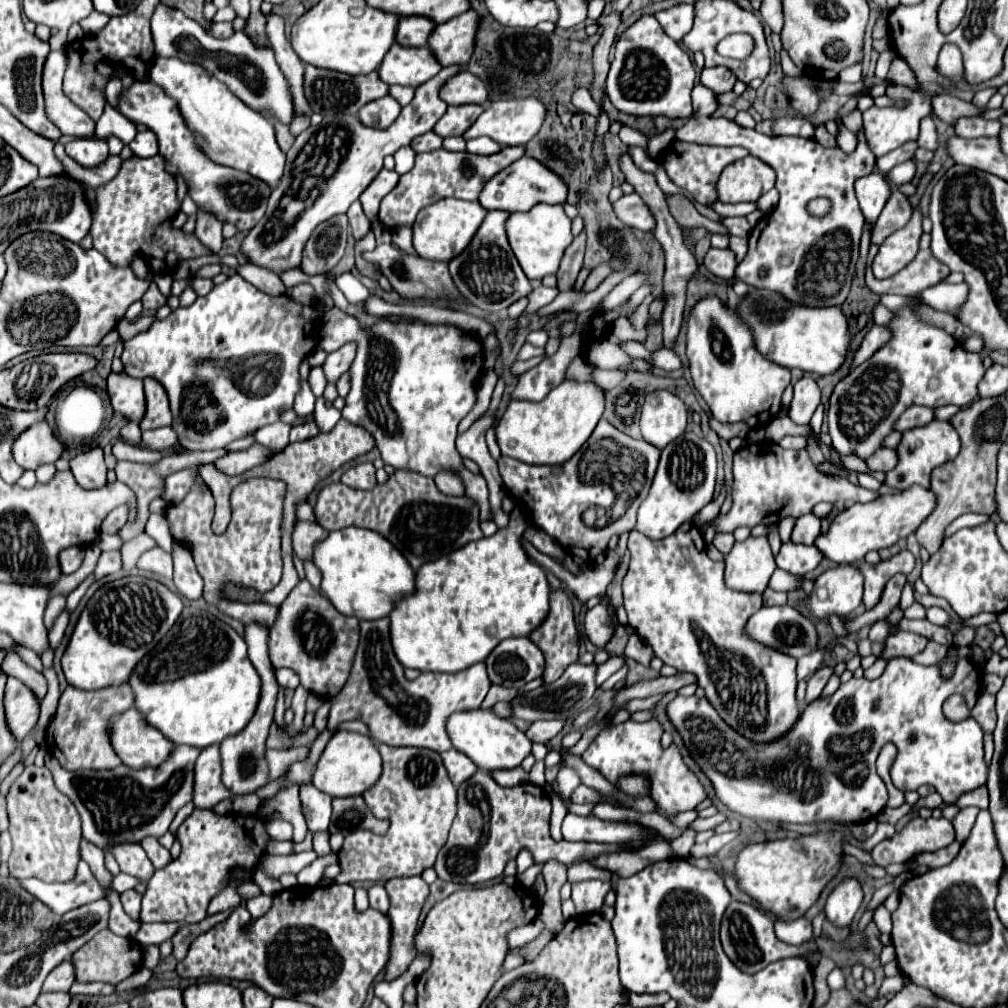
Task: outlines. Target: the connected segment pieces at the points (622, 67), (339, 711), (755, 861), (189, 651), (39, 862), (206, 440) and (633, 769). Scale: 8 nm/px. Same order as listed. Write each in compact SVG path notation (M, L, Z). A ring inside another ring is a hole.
M641 15L615 43L615 59L611 63L611 69L609 69L609 75L607 75L607 87L605 87L605 93L607 97L611 99L611 103L623 111L623 113L633 113L633 115L667 115L667 117L687 117L693 113L691 109L691 89L693 89L693 83L695 83L695 69L693 69L693 63L689 59L689 55L681 49L681 45L673 39L669 39L669 35L665 35L665 31L661 29L661 25L657 23L657 19L653 15Z
M383 617L377 621L361 621L359 623L359 647L357 647L357 653L353 659L349 679L337 695L329 697L329 703L331 703L329 723L331 723L331 715L333 715L333 721L337 721L337 725L341 721L359 719L369 727L373 741L389 743L393 747L403 747L403 745L425 747L425 749L433 749L433 751L441 753L441 751L447 751L453 747L451 739L447 735L449 717L459 711L477 709L481 705L481 701L485 699L489 687L491 687L491 681L487 677L485 663L471 665L469 669L463 669L461 673L455 673L455 675L453 673L421 673L421 677L417 677L415 681L409 681L403 675L403 665L397 661L391 641L389 641L389 617Z
M821 833L747 845L735 861L733 873L737 877L737 887L749 895L773 921L789 923L801 919L817 901L823 885L827 885L827 881L835 875L841 857L841 843L841 833Z
M185 607L183 615L171 627L171 631L157 643L145 659L135 667L133 679L129 681L135 693L135 707L175 745L191 745L205 749L219 745L227 737L233 737L245 729L249 719L255 715L261 697L261 677L247 657L247 643L227 623L219 621L205 609Z
M29 765L25 771L15 779L7 795L7 809L9 809L9 833L13 839L13 851L9 857L9 871L13 877L37 877L47 883L65 883L75 879L77 863L79 863L79 845L81 845L81 817L67 795L57 791L53 785L53 777L47 767Z
M235 273L225 283L215 285L207 297L197 297L193 305L175 309L167 319L156 320L149 331L137 333L125 341L121 361L127 375L155 377L167 389L173 413L171 427L177 431L177 439L185 449L219 449L235 439L243 439L249 433L255 433L265 425L277 423L281 419L281 411L293 409L295 397L301 389L299 365L317 347L319 327L321 315L315 305L305 307L287 295L271 297ZM197 385L205 385L211 391L211 397L217 403L217 411L221 415L221 423L217 423L221 425L221 433L217 433L217 425L199 427L199 417L189 419L191 411L187 411L187 389L195 389Z
M625 721L617 727L607 725L597 739L587 747L587 751L581 755L583 761L601 775L615 783L617 777L629 775L629 773L645 773L649 775L653 783L653 801L659 805L663 813L675 813L675 811L689 811L695 809L697 803L705 799L705 791L697 777L689 771L689 767L683 763L681 753L675 745L669 749L661 749L661 725L657 721L645 721L645 723L635 723L635 721Z

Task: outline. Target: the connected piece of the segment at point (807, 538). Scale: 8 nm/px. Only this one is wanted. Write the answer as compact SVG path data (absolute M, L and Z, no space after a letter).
M813 513L803 515L795 521L795 529L791 535L793 543L805 543L805 545L813 545L815 539L821 535L821 519Z

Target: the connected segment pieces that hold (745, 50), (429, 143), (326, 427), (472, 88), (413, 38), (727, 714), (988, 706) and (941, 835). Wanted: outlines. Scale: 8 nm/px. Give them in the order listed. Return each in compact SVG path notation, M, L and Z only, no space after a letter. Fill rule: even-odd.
M747 33L729 35L725 37L725 43L717 45L717 51L723 57L747 57L751 55L751 49L753 49L753 37Z
M429 131L429 133L425 133L425 135L417 137L417 139L413 139L411 147L413 147L413 151L415 151L415 153L435 151L435 149L441 149L441 141L443 141L443 139L441 139L439 135L435 135L433 131Z
M319 397L315 401L315 423L319 425L321 431L331 431L333 425L341 419L341 413L335 407L325 407L325 399Z
M461 71L457 77L445 83L445 87L441 89L441 99L447 105L465 105L465 103L489 105L489 91L477 75Z
M413 15L413 17L401 17L397 27L397 43L407 47L425 47L429 41L429 35L433 33L435 23L431 19Z
M685 523L685 527L679 527L673 535L659 541L653 541L639 531L631 531L627 549L631 553L631 563L623 579L623 599L629 625L637 635L653 647L655 655L665 665L697 675L699 687L705 689L705 697L717 709L719 717L745 739L753 743L773 743L785 737L799 719L799 707L795 701L795 659L781 655L779 651L769 651L769 647L753 643L743 633L747 617L761 609L761 595L745 595L725 587L723 561L715 563L707 557L703 535L693 523ZM753 713L765 715L759 725L755 725Z
M981 693L977 705L971 709L973 719L981 725L984 733L992 733L997 723L997 713L995 713L995 697L989 693Z
M915 817L907 823L903 833L895 833L891 839L881 841L871 851L875 865L887 867L893 863L907 863L911 857L923 851L937 851L955 841L955 831L947 819L921 819Z

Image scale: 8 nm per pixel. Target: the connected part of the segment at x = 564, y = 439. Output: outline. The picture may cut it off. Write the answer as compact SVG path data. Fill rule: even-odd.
M565 379L543 401L513 399L497 423L501 453L531 465L559 465L571 459L591 437L605 411L605 391L591 381Z

